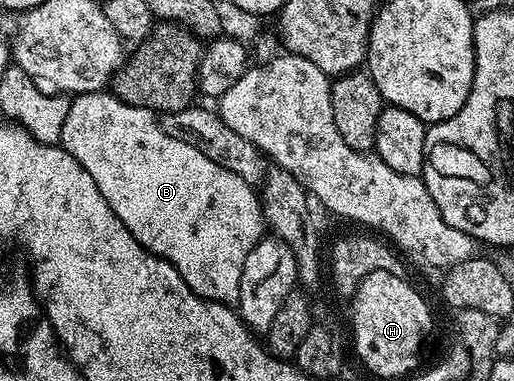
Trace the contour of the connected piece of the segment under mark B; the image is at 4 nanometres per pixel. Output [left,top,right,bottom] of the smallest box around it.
[60,92,264,307]

